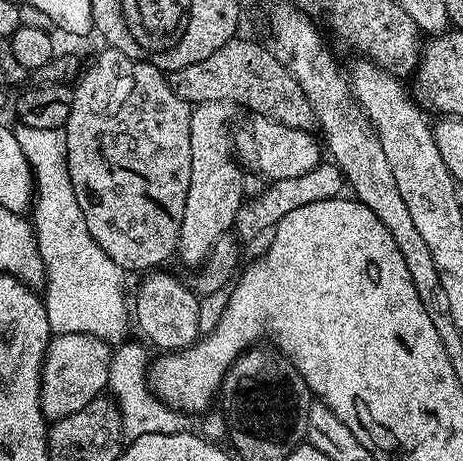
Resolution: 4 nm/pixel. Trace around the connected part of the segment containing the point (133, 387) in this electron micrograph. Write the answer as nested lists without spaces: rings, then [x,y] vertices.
[[[127,339],[116,346],[113,349],[111,367],[108,368],[107,389],[117,402],[122,436],[128,442],[147,434],[178,433],[186,426],[182,417],[184,414],[153,393],[148,379],[151,363],[149,358],[147,359],[146,346],[142,342],[139,343]]]

